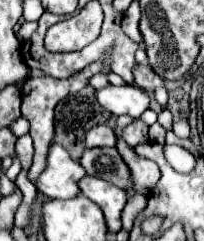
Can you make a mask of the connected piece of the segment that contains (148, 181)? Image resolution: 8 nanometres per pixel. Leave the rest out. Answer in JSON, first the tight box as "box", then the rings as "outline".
{"box":[117,115,159,197],"outline":[[[119,115],[117,117],[117,149],[119,149],[121,157],[125,159],[125,163],[129,165],[131,175],[133,175],[133,183],[135,183],[135,189],[127,191],[129,197],[133,193],[149,193],[151,187],[155,187],[155,183],[159,181],[159,167],[157,167],[157,163],[153,163],[151,159],[141,157],[141,155],[137,155],[135,149],[129,147],[123,141],[123,137],[121,137],[123,127],[127,127],[131,121],[133,119],[129,115]]]}

